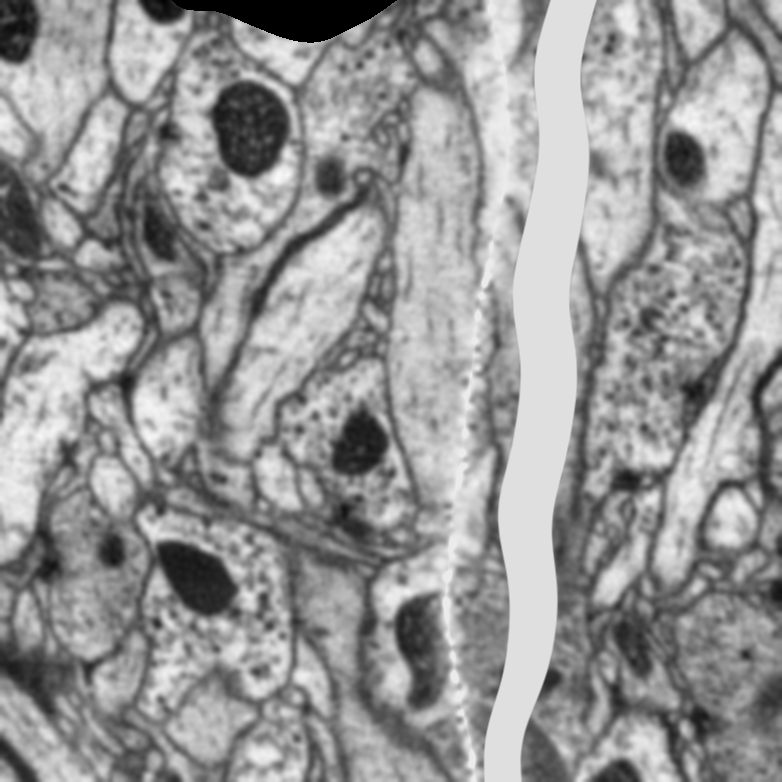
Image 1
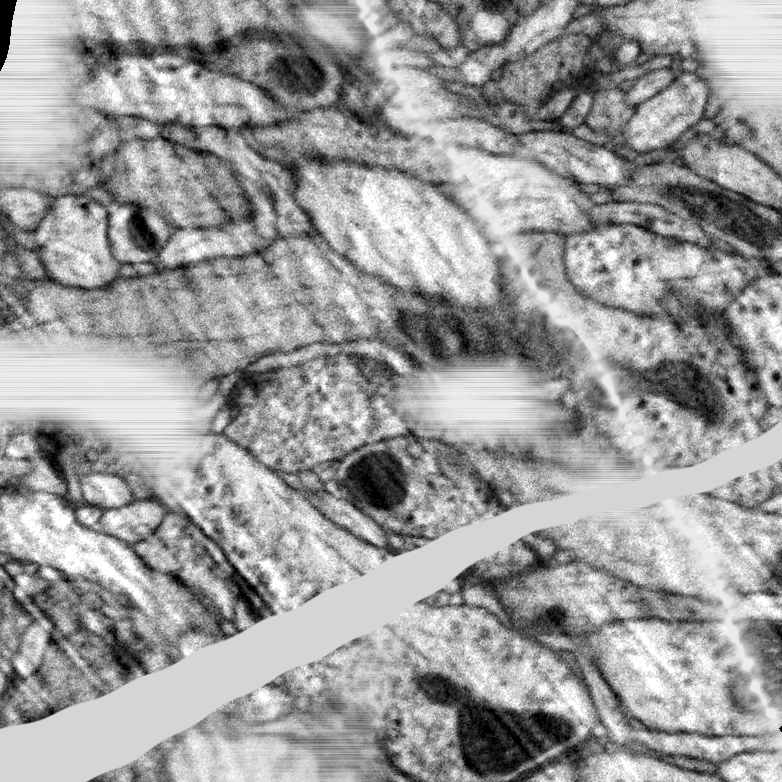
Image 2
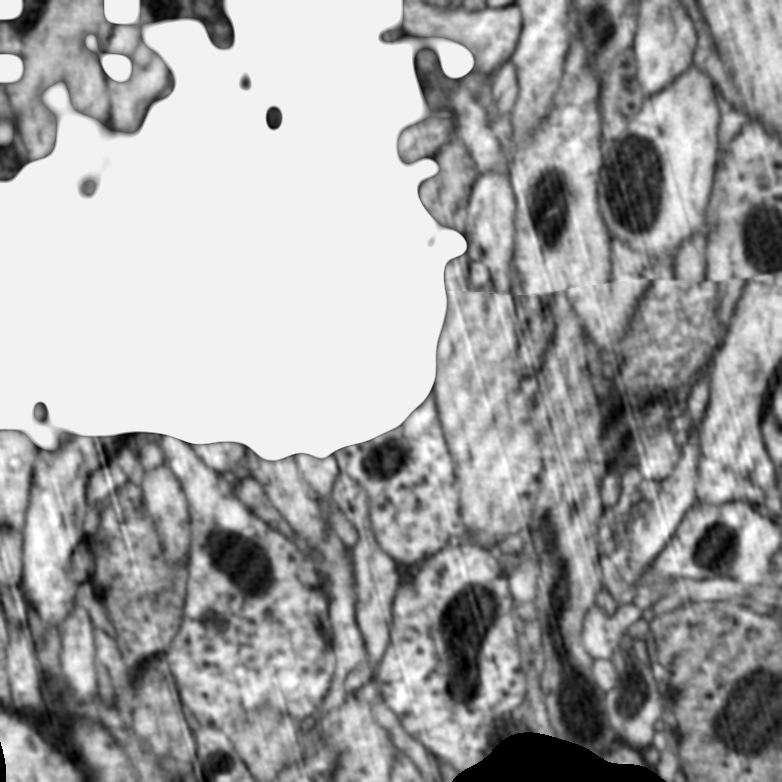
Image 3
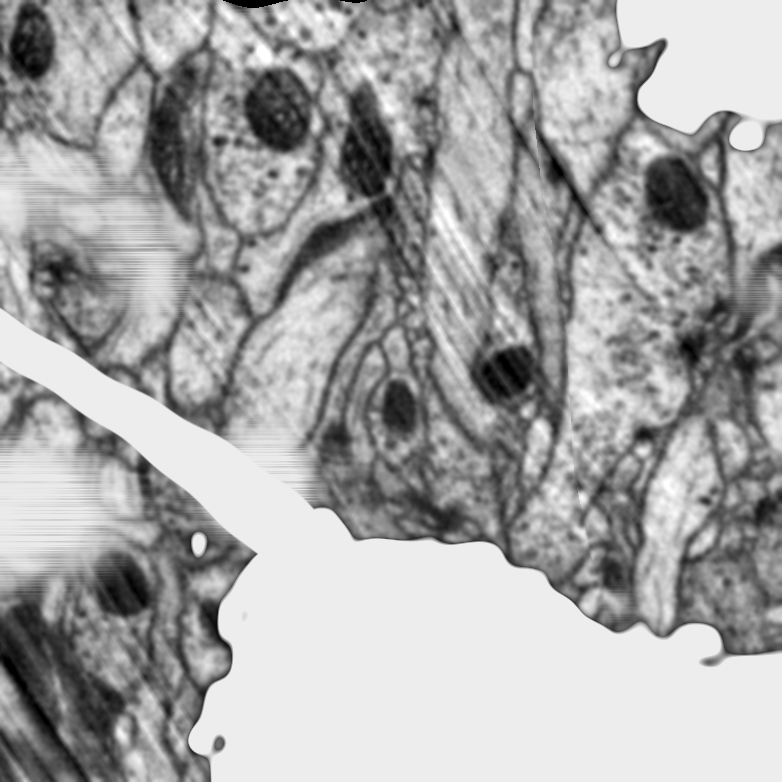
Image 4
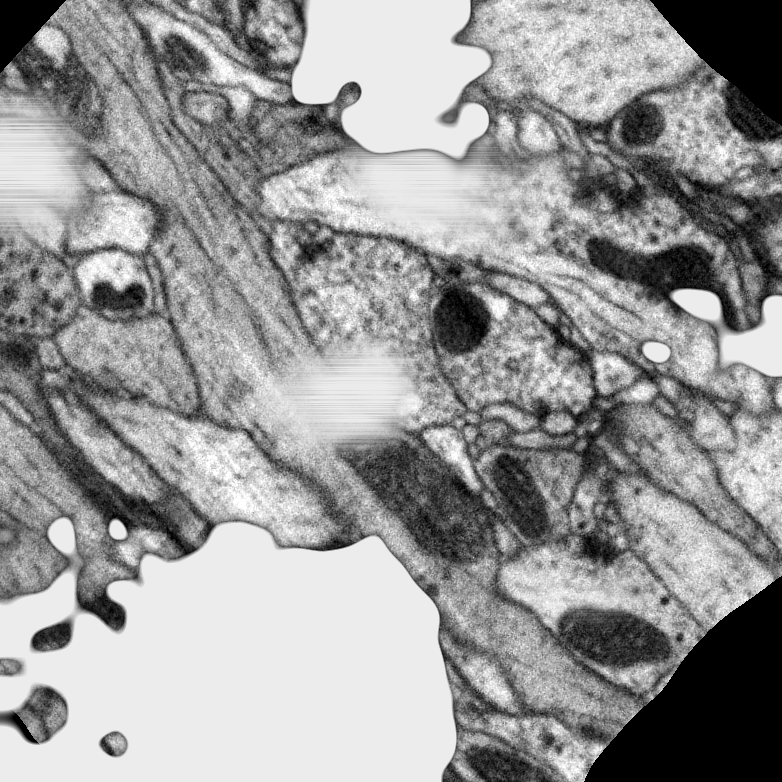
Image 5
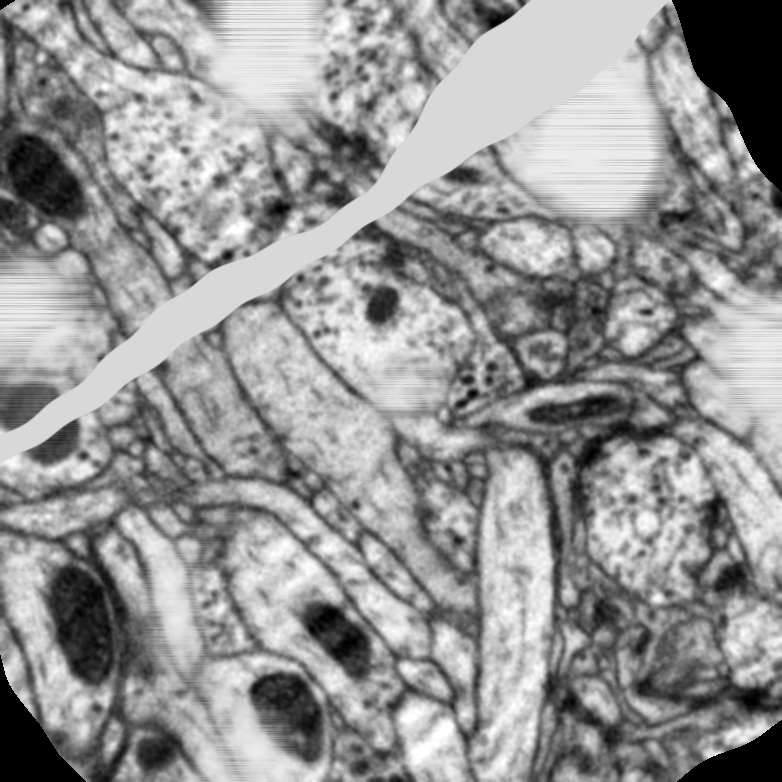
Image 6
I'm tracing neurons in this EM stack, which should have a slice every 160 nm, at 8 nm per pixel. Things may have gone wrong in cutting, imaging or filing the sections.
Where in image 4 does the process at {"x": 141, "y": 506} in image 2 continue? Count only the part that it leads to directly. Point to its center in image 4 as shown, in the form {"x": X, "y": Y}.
{"x": 611, "y": 585}

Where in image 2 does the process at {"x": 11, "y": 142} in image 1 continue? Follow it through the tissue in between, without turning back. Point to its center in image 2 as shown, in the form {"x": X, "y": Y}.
{"x": 657, "y": 122}

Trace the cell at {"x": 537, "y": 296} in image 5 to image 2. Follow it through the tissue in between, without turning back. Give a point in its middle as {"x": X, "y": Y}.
{"x": 344, "y": 513}

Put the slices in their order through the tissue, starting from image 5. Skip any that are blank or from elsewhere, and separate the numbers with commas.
5, 2, 4, 1, 3, 6

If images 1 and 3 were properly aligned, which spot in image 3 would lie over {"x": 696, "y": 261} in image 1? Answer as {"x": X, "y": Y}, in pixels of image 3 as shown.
{"x": 643, "y": 271}

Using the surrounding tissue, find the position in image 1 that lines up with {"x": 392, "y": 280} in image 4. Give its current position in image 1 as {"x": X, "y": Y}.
{"x": 365, "y": 293}

